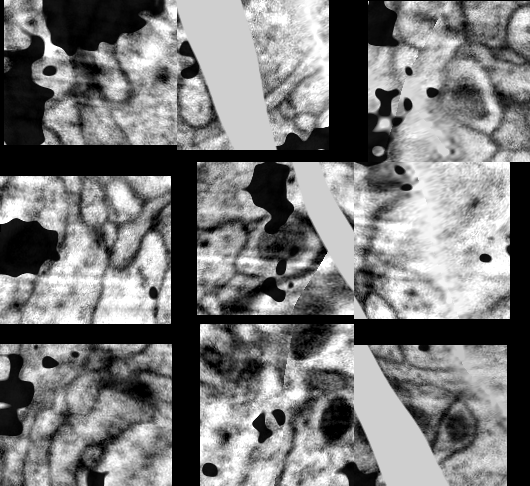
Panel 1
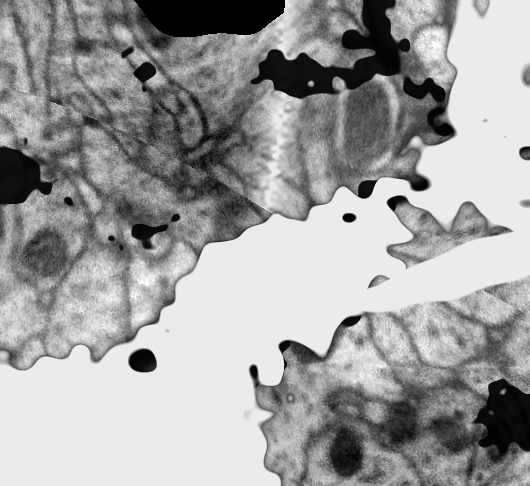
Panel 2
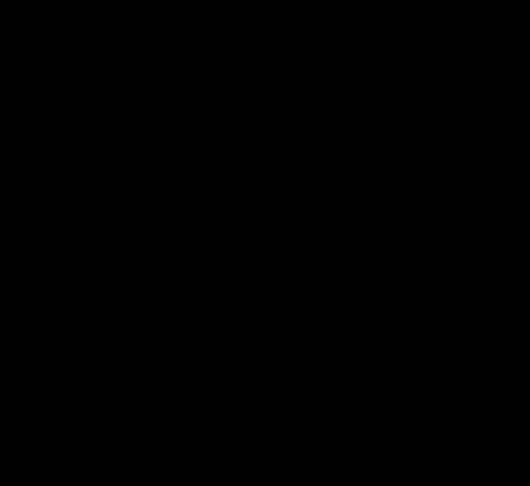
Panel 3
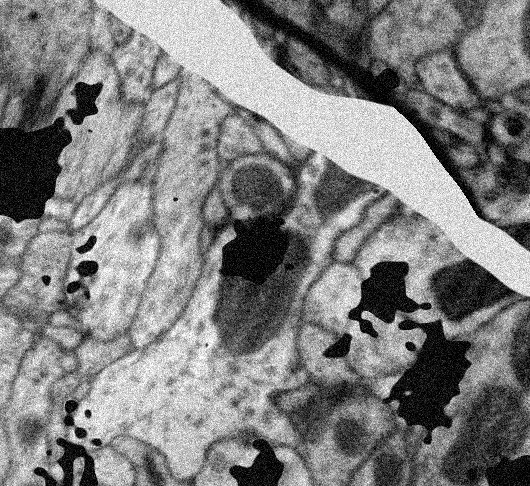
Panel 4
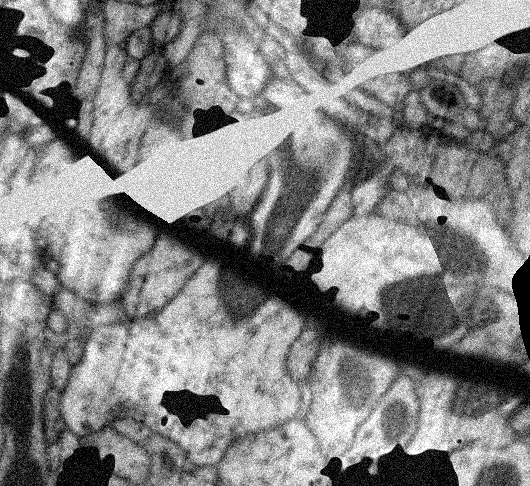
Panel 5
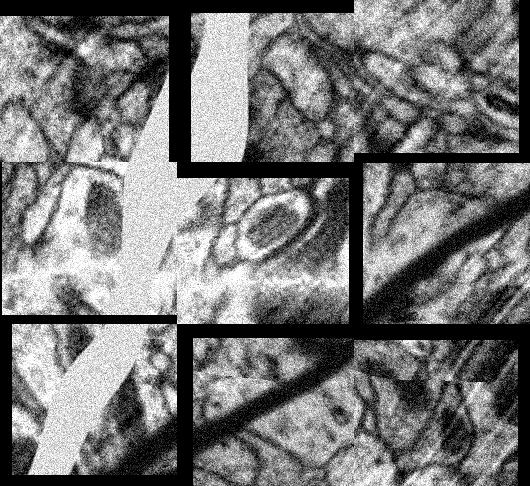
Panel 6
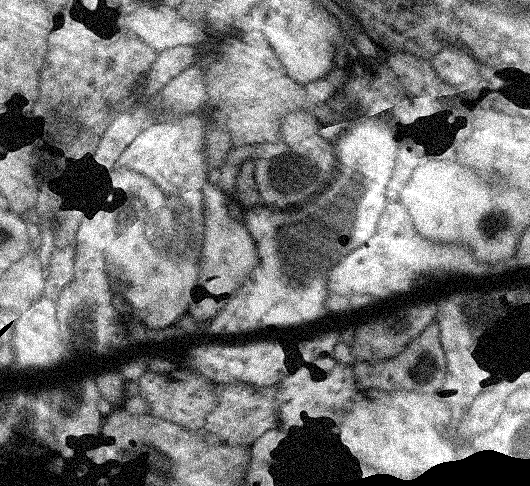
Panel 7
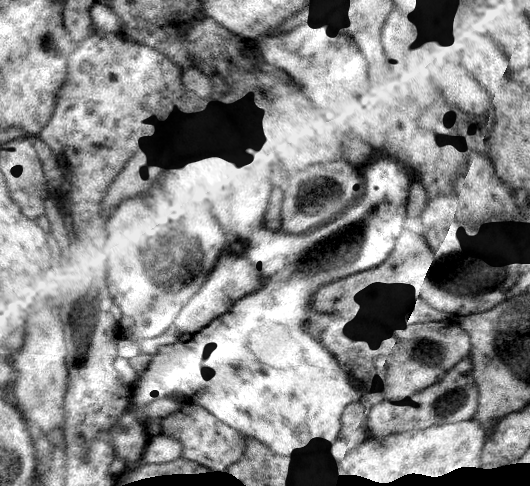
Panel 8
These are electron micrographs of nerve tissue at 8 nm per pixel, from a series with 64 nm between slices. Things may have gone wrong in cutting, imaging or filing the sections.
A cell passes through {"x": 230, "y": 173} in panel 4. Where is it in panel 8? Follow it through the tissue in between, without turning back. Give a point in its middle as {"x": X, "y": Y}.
{"x": 319, "y": 195}

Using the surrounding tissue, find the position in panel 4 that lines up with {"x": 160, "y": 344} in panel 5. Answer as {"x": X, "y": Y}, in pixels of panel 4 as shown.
{"x": 161, "y": 365}

